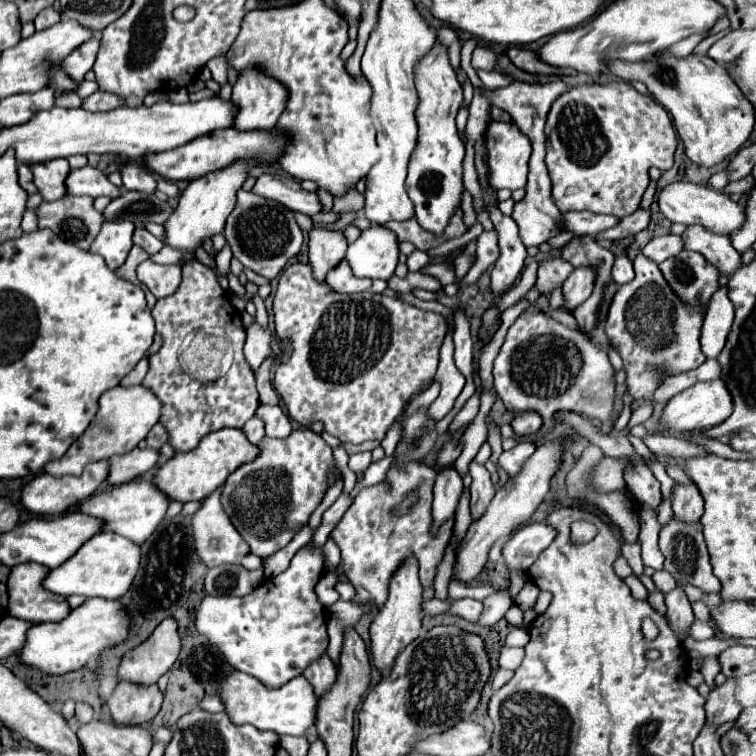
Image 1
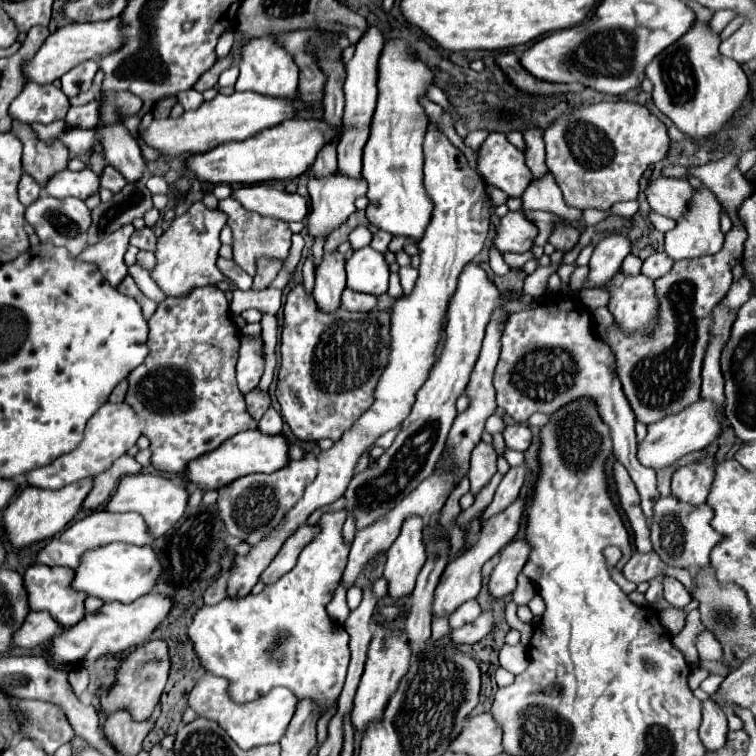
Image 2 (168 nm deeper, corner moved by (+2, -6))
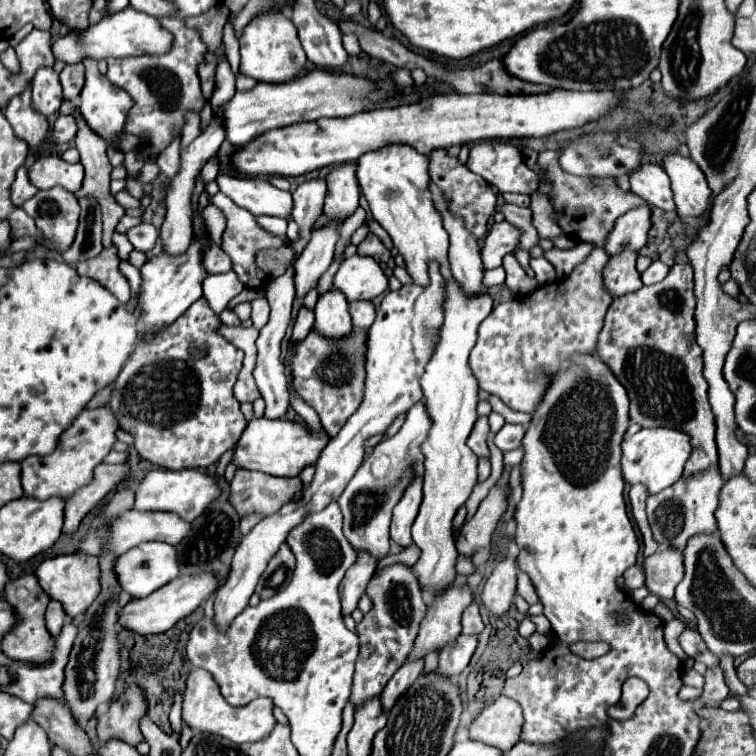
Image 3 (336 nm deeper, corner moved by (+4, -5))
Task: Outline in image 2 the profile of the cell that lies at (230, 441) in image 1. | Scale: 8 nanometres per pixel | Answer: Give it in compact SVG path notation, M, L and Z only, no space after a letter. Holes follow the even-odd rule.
M248 430L228 438L210 454L192 460L184 470L184 480L188 484L196 484L204 492L210 492L210 490L220 490L222 486L234 482L236 478L248 476L252 472L266 472L266 474L276 472L280 470L280 466L286 466L286 462L288 462L288 444L282 434L266 436L260 430Z

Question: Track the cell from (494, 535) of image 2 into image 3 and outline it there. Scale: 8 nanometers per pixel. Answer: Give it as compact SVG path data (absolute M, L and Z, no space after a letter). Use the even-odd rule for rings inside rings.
M460 581L454 583L440 597L436 595L428 605L424 621L420 623L420 633L414 641L414 649L410 651L408 659L416 661L424 659L432 651L440 653L440 649L458 639L458 635L462 633L460 615L472 601L472 591Z

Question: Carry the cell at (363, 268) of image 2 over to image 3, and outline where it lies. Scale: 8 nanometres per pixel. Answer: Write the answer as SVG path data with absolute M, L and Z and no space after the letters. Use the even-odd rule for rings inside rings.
M354 255L342 261L332 289L344 293L348 303L372 301L388 289L388 279L372 257Z

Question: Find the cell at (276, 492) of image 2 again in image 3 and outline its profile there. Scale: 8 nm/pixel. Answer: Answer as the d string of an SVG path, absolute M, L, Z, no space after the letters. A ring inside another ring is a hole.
M238 469L230 485L230 503L240 517L246 513L276 513L302 487L298 477L274 477L260 471Z

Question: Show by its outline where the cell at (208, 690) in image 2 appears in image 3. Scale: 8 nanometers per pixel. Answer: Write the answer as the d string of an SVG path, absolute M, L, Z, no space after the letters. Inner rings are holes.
M192 669L186 679L186 691L184 691L184 707L182 707L182 721L200 733L212 733L220 735L224 739L230 739L232 743L252 743L260 741L270 733L276 725L276 719L272 715L272 701L270 699L254 699L244 707L232 707L226 703L226 699L220 693L218 683L206 669Z

